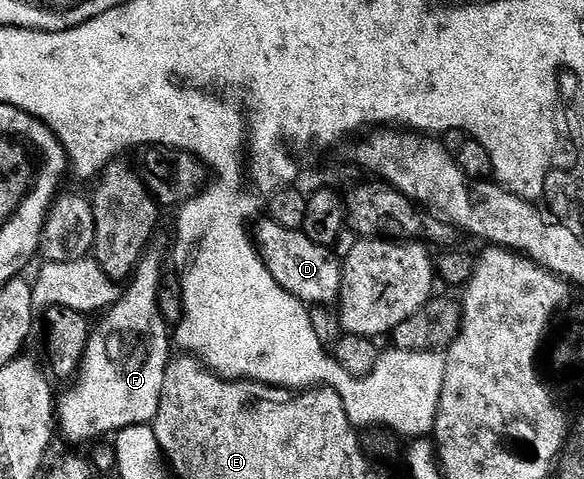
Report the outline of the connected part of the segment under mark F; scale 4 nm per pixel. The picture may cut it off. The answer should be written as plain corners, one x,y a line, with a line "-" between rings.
146,250
141,262
137,264
136,271
128,280
129,288
125,287
118,302
104,312
105,320
98,327
96,324
92,328
81,370
77,372
72,384
74,387
65,396
60,396
59,431
73,443
85,443
88,439
97,441
102,437
112,436
125,427
149,425
157,417
163,381
171,362
171,327
165,322
159,305
163,270
161,271
161,255
153,250

